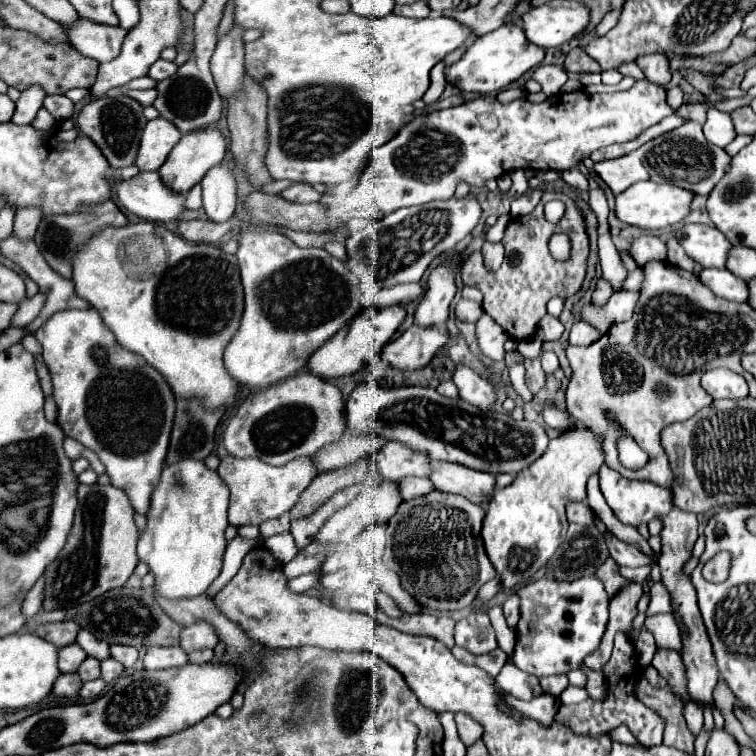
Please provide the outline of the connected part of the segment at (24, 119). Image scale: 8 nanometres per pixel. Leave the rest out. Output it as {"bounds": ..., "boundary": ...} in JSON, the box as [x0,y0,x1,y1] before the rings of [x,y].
{"bounds":[11,86,45,126],"boundary":[[[31,86],[31,88],[23,90],[11,122],[17,126],[31,124],[33,118],[37,116],[37,110],[43,106],[43,98],[45,98],[45,92],[39,86]]]}

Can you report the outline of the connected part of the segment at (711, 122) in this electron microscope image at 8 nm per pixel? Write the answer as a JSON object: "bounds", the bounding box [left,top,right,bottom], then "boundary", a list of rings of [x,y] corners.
{"bounds":[703,108,737,148],"boundary":[[[709,108],[707,110],[707,120],[703,124],[703,134],[705,134],[705,140],[709,144],[715,144],[719,148],[725,148],[737,136],[737,132],[733,128],[731,114],[721,112],[717,108]]]}

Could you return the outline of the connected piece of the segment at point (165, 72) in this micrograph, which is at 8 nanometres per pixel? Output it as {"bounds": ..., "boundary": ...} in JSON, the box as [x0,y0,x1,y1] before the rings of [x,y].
{"bounds":[149,60,177,82],"boundary":[[[157,60],[151,68],[149,68],[149,78],[153,78],[155,82],[161,82],[169,76],[173,76],[177,72],[177,64],[175,62],[167,62],[167,60]]]}

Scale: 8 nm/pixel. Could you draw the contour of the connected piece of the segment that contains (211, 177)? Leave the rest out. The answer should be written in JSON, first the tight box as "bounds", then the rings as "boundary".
{"bounds":[201,164,237,222],"boundary":[[[221,164],[211,168],[201,180],[203,208],[213,222],[227,222],[235,214],[237,184],[233,174]]]}

